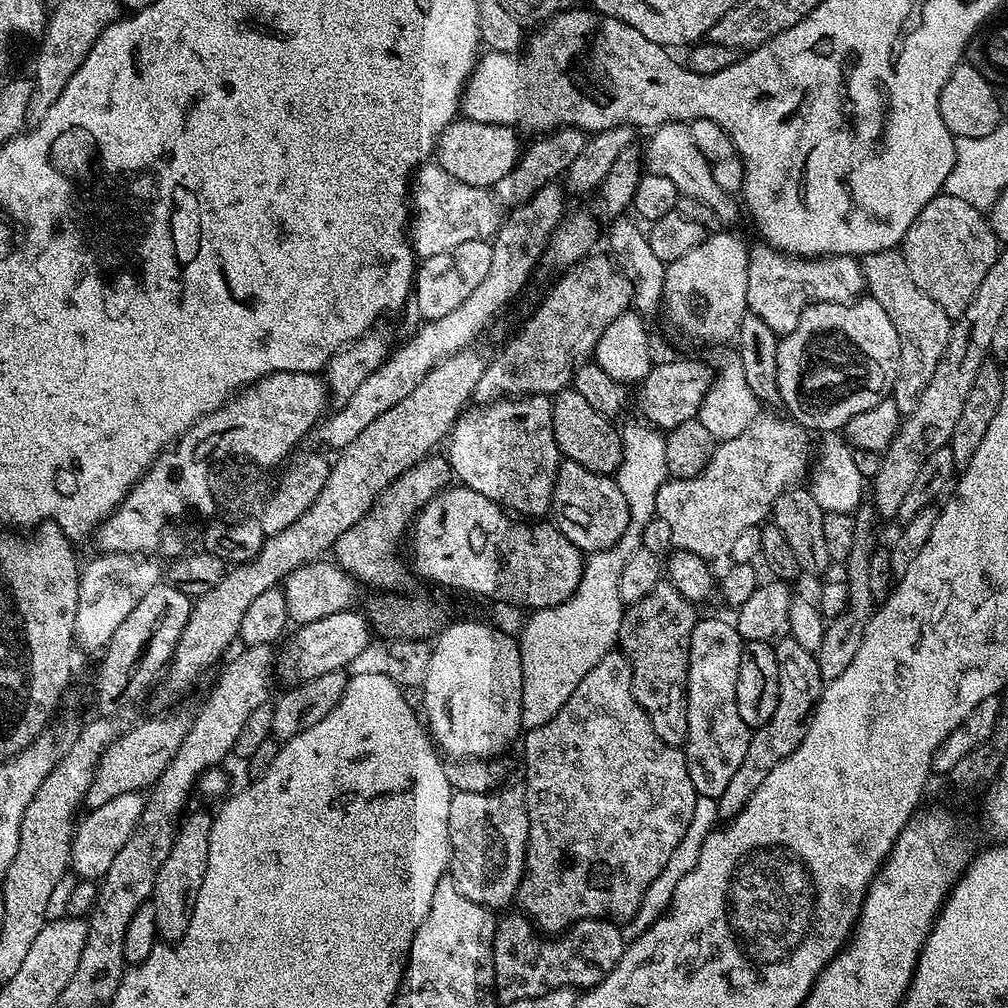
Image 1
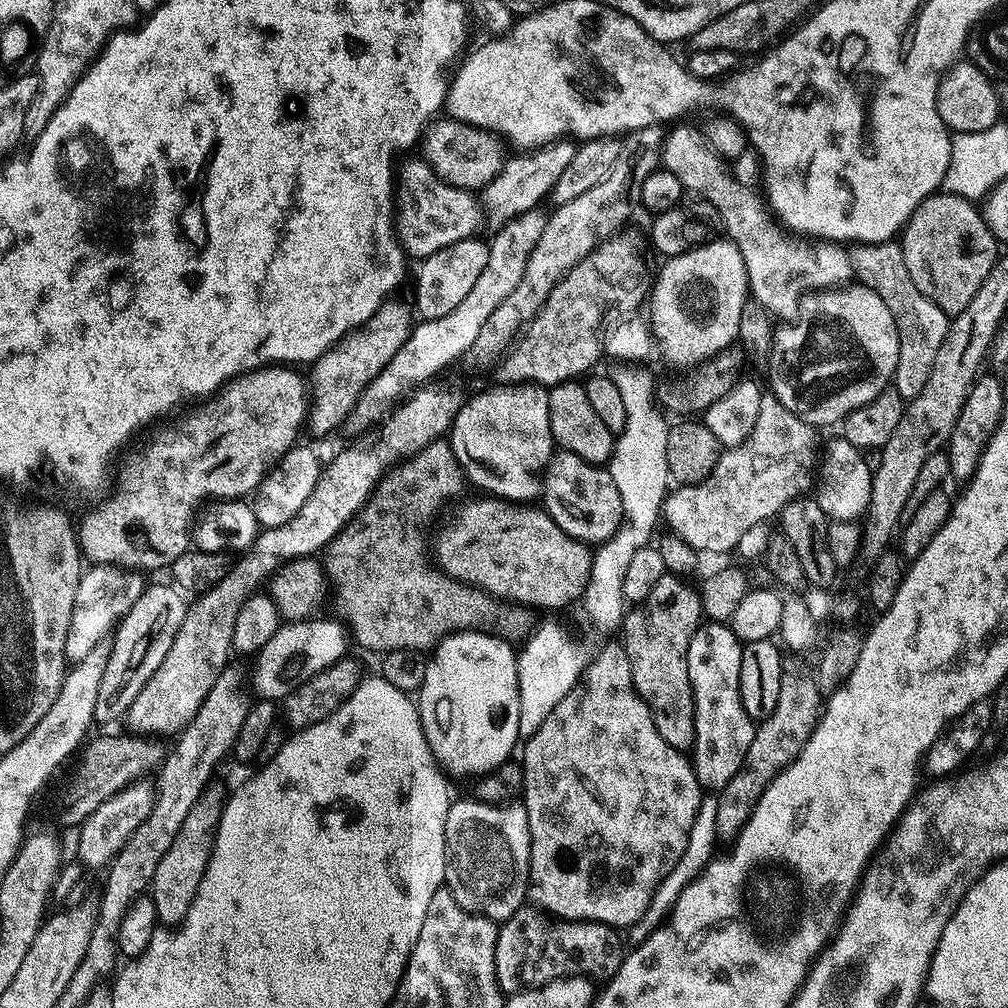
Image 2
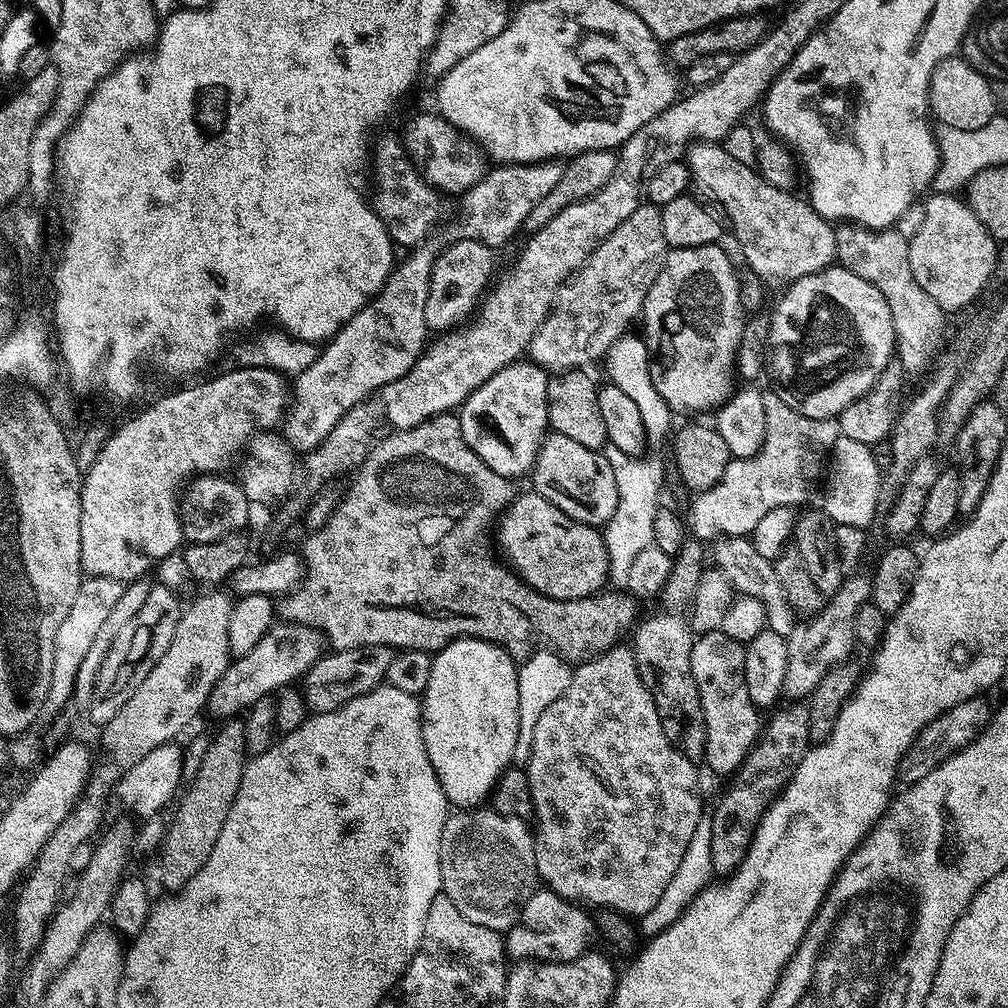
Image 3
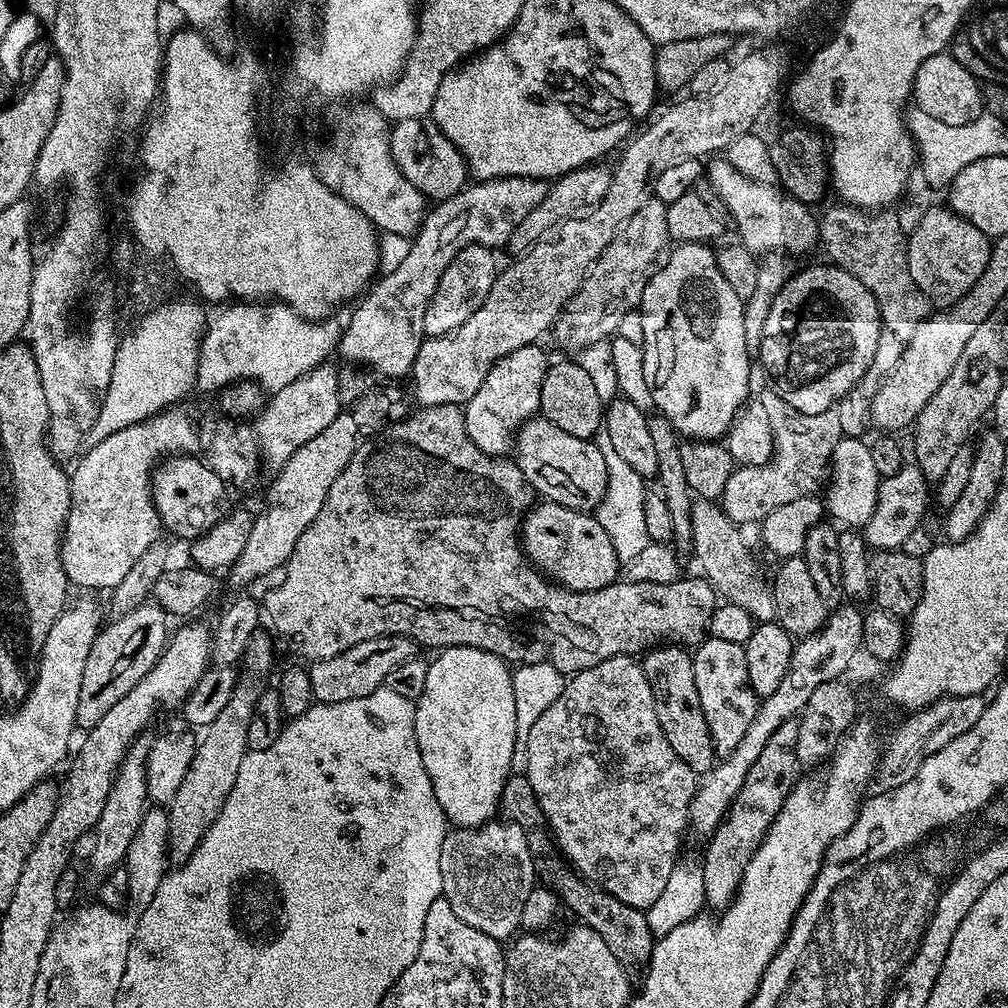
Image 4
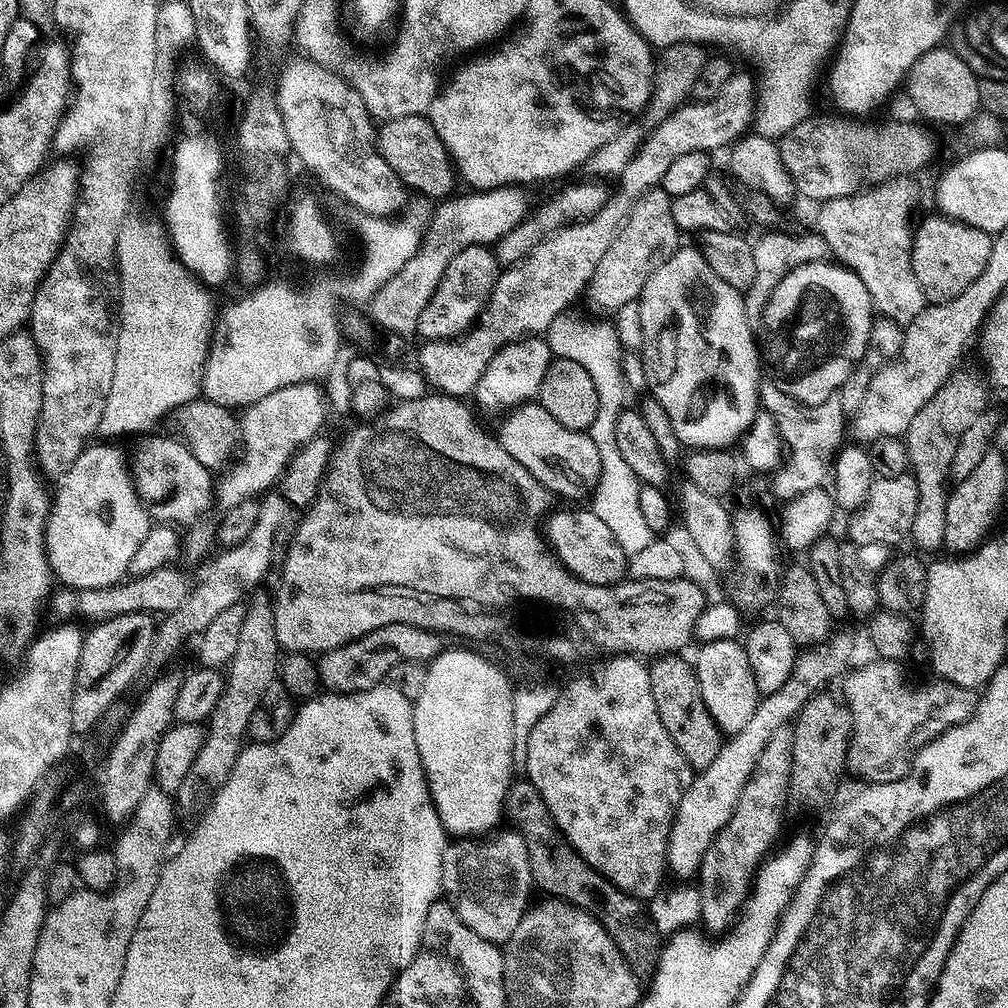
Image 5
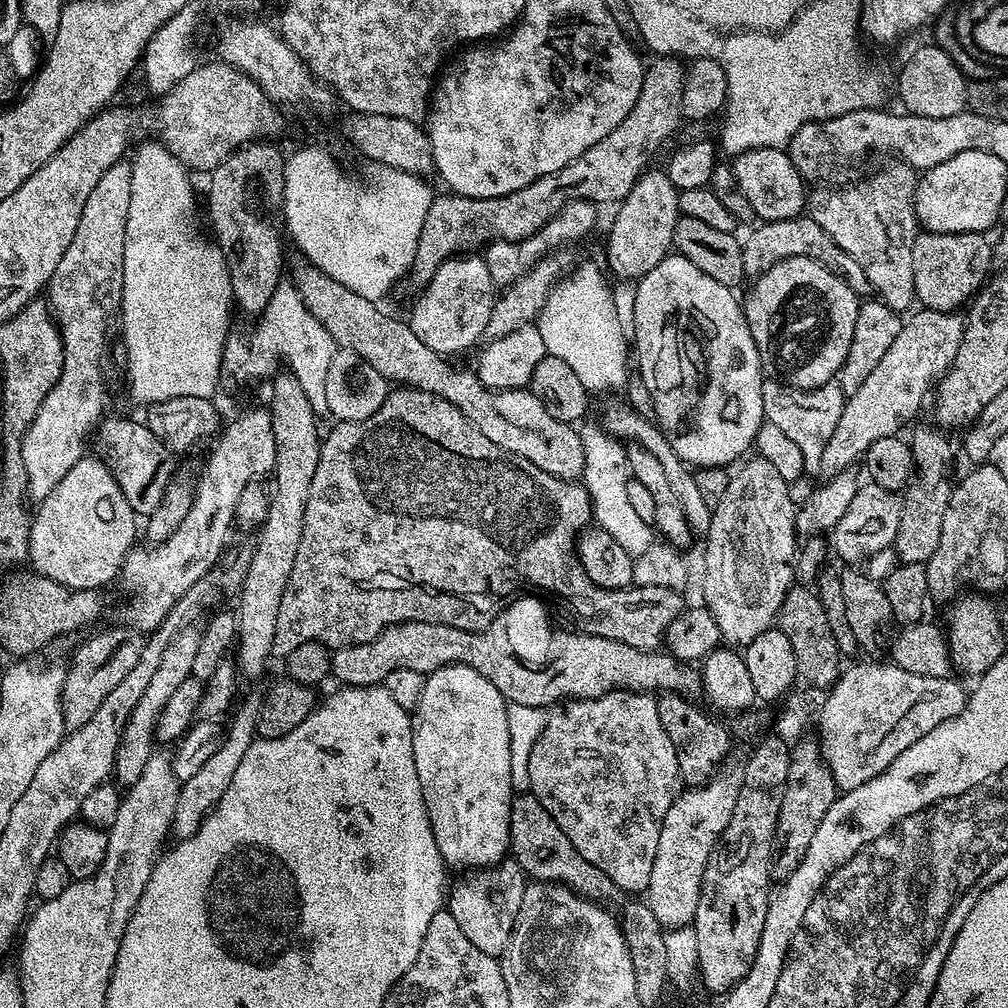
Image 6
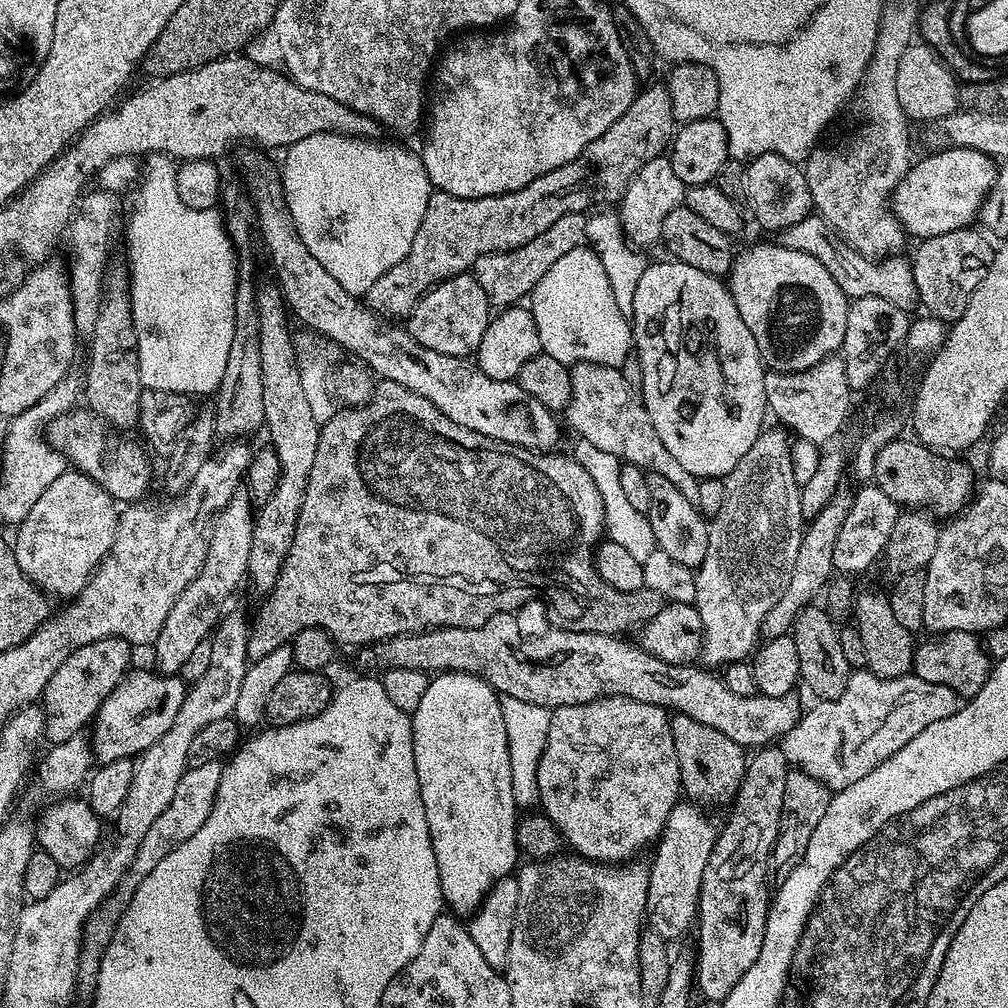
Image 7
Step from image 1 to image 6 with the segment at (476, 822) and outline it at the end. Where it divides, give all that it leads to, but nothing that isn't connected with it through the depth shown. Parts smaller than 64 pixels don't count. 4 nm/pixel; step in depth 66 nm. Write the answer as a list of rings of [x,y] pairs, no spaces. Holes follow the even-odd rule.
[[[505,858],[490,868],[473,871],[456,889],[446,896],[446,911],[454,914],[454,922],[462,926],[462,934],[482,950],[482,954],[494,957],[504,955],[514,922],[518,918],[518,909],[522,907],[522,894],[526,877],[524,869],[515,858]]]

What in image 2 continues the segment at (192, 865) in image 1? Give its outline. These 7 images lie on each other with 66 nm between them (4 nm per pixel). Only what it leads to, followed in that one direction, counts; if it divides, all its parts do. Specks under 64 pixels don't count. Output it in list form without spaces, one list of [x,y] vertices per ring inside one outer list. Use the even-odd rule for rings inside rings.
[[[209,783],[198,802],[190,806],[190,814],[182,818],[182,826],[178,829],[174,842],[170,842],[170,850],[162,854],[162,862],[158,862],[158,870],[154,870],[150,895],[156,907],[156,919],[161,925],[176,926],[184,920],[194,902],[194,894],[198,894],[202,874],[206,874],[206,866],[210,862],[216,831],[226,803],[226,791],[224,792],[222,785],[216,783]]]

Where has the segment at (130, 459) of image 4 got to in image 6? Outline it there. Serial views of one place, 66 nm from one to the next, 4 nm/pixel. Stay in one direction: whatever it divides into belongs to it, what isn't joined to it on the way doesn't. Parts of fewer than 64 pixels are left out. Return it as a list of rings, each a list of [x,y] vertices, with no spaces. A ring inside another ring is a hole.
[[[85,455],[35,507],[28,560],[39,575],[68,588],[99,590],[119,577],[124,559],[137,543],[138,517],[103,460]]]

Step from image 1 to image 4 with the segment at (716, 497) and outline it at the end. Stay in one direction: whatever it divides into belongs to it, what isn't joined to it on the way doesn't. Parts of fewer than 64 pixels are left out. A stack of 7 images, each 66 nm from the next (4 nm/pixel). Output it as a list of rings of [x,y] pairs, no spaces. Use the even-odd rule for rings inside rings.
[[[774,390],[762,393],[758,404],[766,410],[770,418],[774,450],[765,464],[749,468],[737,467],[726,482],[722,507],[725,515],[737,526],[745,526],[751,520],[763,521],[770,514],[770,510],[782,506],[782,502],[794,502],[794,498],[802,492],[800,475],[804,472],[804,464],[809,464],[812,468],[819,464],[827,465],[831,461],[835,444],[842,437],[838,414],[834,410],[822,414],[799,412]],[[816,436],[821,436],[821,440]]]

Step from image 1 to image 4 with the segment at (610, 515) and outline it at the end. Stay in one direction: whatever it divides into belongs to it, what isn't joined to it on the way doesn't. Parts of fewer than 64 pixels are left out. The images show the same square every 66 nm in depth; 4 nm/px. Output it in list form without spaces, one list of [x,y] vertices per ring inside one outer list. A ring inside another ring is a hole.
[[[539,414],[525,420],[514,433],[514,463],[526,474],[535,493],[545,501],[573,508],[576,512],[591,513],[599,508],[606,494],[608,471],[606,458],[602,458],[600,444],[592,440],[574,438],[554,426]]]

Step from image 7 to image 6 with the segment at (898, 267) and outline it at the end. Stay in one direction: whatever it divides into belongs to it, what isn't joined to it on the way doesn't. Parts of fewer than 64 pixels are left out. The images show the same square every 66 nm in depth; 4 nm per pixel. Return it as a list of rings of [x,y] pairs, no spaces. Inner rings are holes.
[[[801,214],[785,220],[765,220],[759,226],[761,228],[754,229],[749,234],[748,241],[745,239],[742,244],[745,273],[759,274],[786,258],[805,256],[835,272],[837,276],[848,281],[852,288],[860,290],[863,289],[862,286],[865,287],[864,271],[860,263],[850,258],[850,254],[846,254],[846,250],[842,250],[842,246],[838,246],[834,238],[830,238],[830,234],[826,234],[826,230],[818,226],[818,222],[811,215]]]

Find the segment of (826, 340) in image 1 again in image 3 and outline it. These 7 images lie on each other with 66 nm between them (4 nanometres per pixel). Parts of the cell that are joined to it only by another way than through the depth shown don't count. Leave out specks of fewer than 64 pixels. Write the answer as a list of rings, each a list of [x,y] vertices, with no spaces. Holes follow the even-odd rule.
[[[829,266],[815,276],[798,278],[783,292],[780,312],[770,316],[770,344],[796,348],[796,352],[816,352],[816,332],[824,332],[828,316],[836,316],[836,384],[832,384],[832,404],[804,404],[804,408],[816,420],[839,417],[850,402],[862,398],[876,385],[882,370],[894,358],[896,331],[890,306],[886,306],[878,286],[870,286],[866,278],[858,278],[858,274],[843,266]]]

